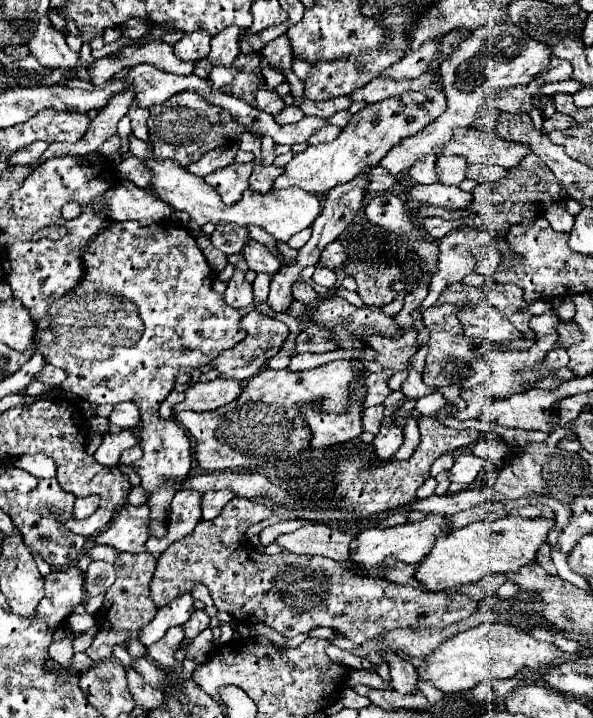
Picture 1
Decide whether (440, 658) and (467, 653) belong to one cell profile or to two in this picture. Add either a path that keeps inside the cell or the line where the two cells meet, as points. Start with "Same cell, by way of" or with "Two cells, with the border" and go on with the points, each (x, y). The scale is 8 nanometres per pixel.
Same cell, by way of (453, 652)

